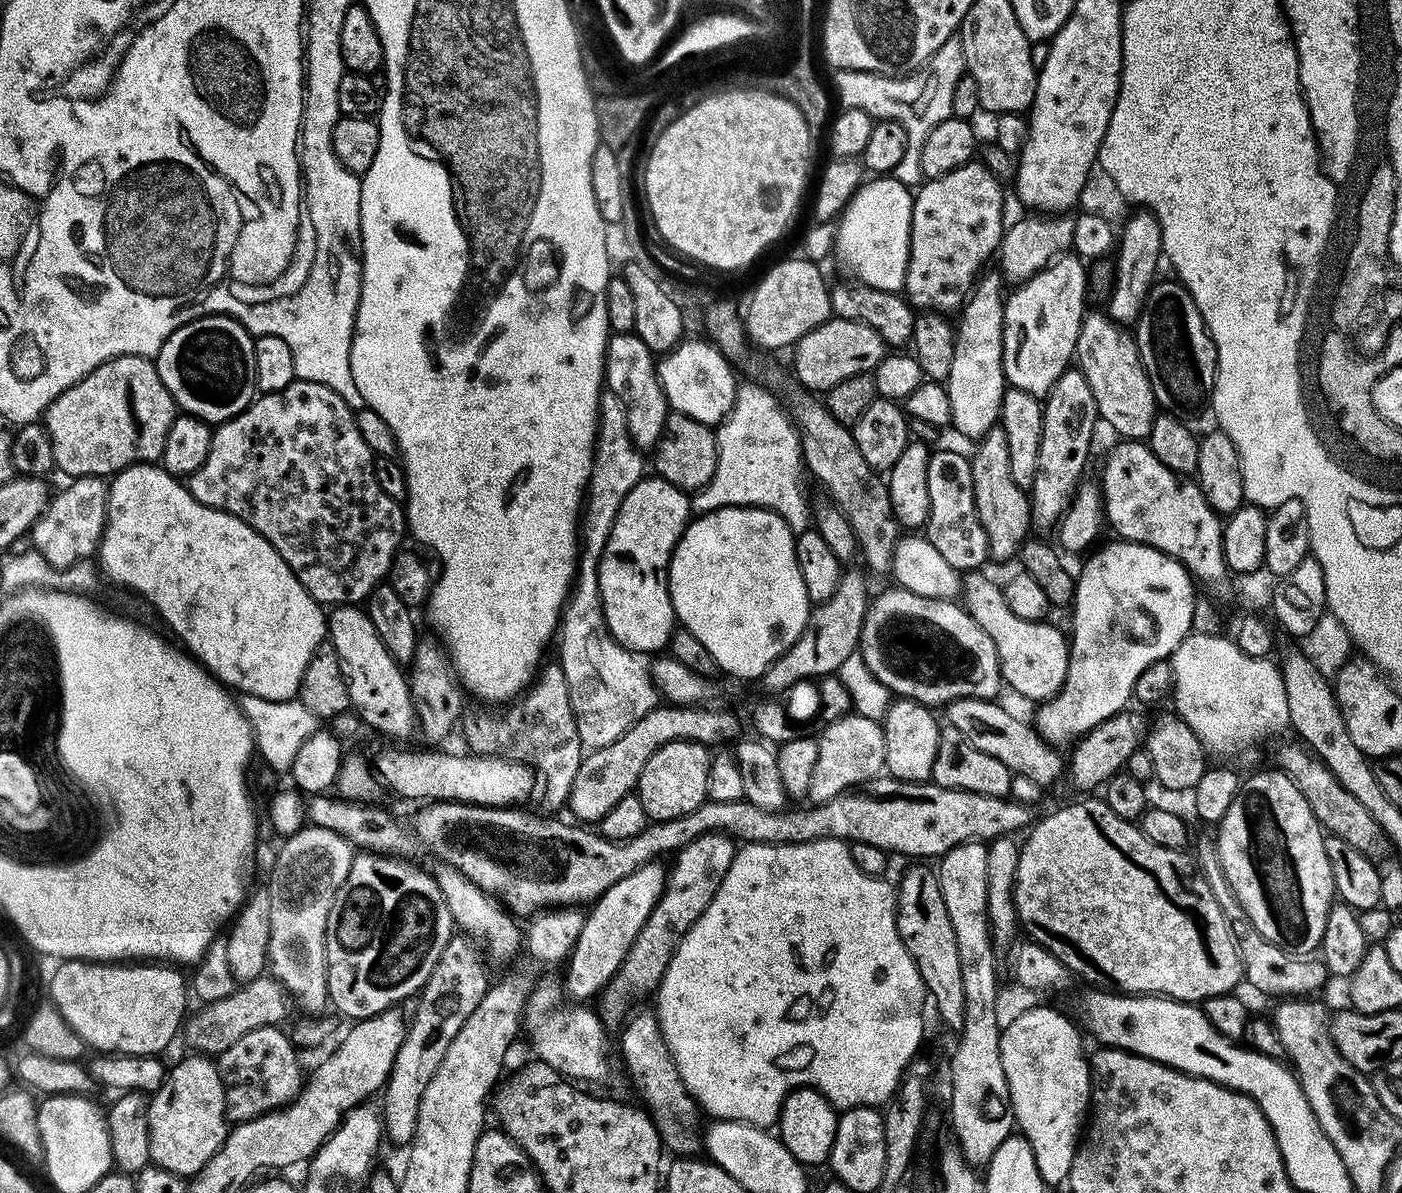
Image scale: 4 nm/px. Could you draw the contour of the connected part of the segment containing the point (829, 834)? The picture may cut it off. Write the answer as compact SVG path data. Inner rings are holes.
M881 774L874 780L868 780L859 788L853 788L850 792L843 792L834 798L830 798L821 804L812 804L808 808L800 808L804 806L796 806L793 812L789 810L777 810L774 808L763 808L755 804L751 798L743 800L735 800L734 802L714 802L707 799L702 806L698 806L698 810L694 810L690 814L682 814L682 818L670 818L669 820L661 820L659 822L649 823L646 830L642 830L642 834L638 834L629 840L608 840L601 836L599 831L593 830L588 826L581 826L579 823L563 824L560 820L551 820L548 816L531 816L528 812L519 812L521 809L516 806L485 806L482 804L465 804L463 802L432 802L424 808L416 816L416 821L412 824L412 832L400 820L395 820L386 812L382 812L378 808L367 808L367 803L357 802L354 800L346 800L336 794L319 794L313 795L308 800L308 819L315 827L325 828L326 830L334 830L338 834L347 836L348 840L360 850L367 850L377 854L387 854L397 858L415 857L415 852L419 848L425 848L426 853L438 858L444 859L450 866L454 866L469 879L474 886L480 887L488 895L495 897L497 901L512 916L516 918L531 918L545 910L555 909L557 906L588 906L591 905L602 893L610 890L610 886L614 886L614 882L622 882L622 878L626 878L626 874L634 874L634 870L638 870L642 866L659 861L660 856L675 854L680 849L687 846L690 842L694 842L694 838L698 838L702 834L710 834L711 832L723 832L724 835L732 837L737 842L743 842L745 845L750 844L805 844L811 840L842 840L845 842L870 842L870 846L878 846L883 852L895 854L901 852L904 856L933 856L939 858L947 854L950 850L954 850L954 846L966 843L967 840L979 840L981 842L991 842L997 840L1000 836L1012 836L1016 834L1019 828L1027 829L1033 823L1034 811L1033 805L1024 804L1021 800L1009 798L1008 796L991 796L990 794L978 794L977 792L967 792L961 788L943 788L931 782L923 784L915 784L914 782L906 782L905 780L896 780L890 775Z

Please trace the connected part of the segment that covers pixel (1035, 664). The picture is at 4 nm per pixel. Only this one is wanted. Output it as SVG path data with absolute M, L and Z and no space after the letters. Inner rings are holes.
M984 574L963 577L962 604L974 622L978 622L978 626L990 634L990 642L994 642L994 650L998 654L1003 683L1008 683L1018 695L1028 700L1053 700L1066 682L1069 637L1065 633L1063 636L1052 622L1026 622L1026 618L1018 618L1018 614L1013 614L1010 606L1006 606L1001 585L980 575Z

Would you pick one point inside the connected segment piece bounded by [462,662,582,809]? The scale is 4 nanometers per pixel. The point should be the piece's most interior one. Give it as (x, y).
(538, 729)

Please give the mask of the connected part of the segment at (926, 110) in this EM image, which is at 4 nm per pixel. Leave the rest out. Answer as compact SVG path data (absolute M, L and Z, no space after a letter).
M959 38L947 40L931 58L923 69L918 72L910 72L902 76L882 76L879 72L855 72L849 68L839 69L836 75L836 92L834 88L834 96L841 100L841 105L848 109L858 109L871 116L876 120L893 120L902 126L906 126L906 134L908 135L908 145L906 146L906 154L902 154L902 162L898 162L894 179L909 186L916 186L921 183L920 175L920 155L922 154L922 142L926 142L926 134L930 134L930 130L934 130L934 126L938 126L938 122L942 122L948 116L952 115L952 99L954 98L954 86L958 86L958 82L966 74L964 67L964 59L962 58L962 42Z

